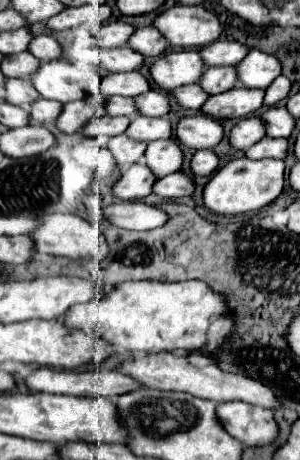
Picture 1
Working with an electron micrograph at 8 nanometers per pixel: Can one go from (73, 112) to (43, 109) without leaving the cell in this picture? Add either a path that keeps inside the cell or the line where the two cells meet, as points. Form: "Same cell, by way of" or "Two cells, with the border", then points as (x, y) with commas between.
Two cells, with the border (54, 126), (56, 120), (59, 119), (60, 114), (62, 113), (64, 104)

